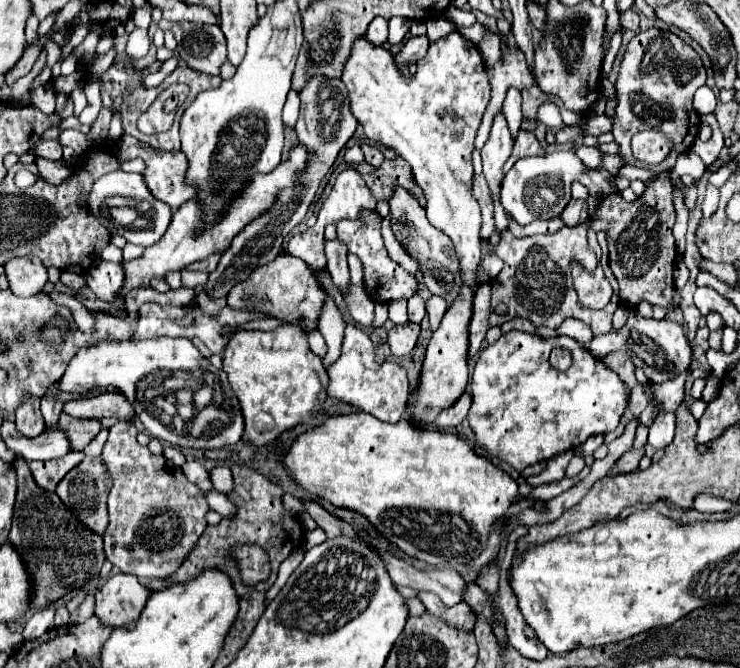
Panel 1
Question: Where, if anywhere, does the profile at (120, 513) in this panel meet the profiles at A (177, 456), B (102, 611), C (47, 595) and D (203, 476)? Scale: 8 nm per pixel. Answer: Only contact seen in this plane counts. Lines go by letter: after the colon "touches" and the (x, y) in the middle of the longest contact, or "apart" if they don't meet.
A: touches (171, 462)
B: touches (134, 575)
C: touches (102, 548)
D: touches (192, 482)

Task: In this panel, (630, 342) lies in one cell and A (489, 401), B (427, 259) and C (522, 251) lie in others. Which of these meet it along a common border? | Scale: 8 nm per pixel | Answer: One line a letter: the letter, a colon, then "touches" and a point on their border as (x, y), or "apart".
A: touches (593, 354)
B: apart
C: touches (601, 334)

